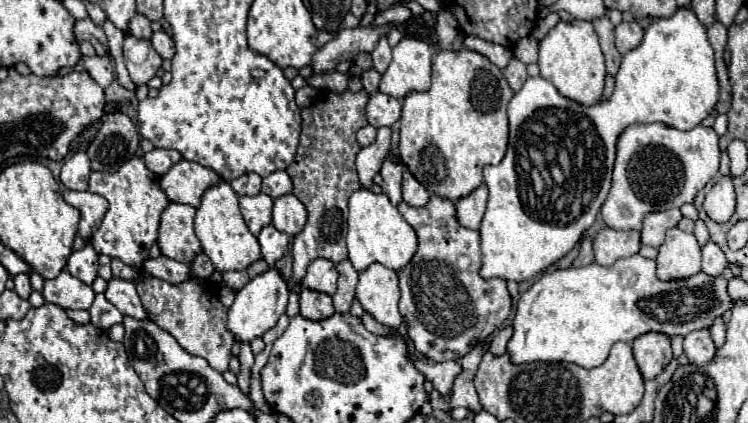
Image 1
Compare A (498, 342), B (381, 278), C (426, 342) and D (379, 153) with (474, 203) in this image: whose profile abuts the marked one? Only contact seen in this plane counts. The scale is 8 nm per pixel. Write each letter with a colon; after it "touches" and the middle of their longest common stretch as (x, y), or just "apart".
A: apart
B: apart
C: touches (459, 221)
D: apart

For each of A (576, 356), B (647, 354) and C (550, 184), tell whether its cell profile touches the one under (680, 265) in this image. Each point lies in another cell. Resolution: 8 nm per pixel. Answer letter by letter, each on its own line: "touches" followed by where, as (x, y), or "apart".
A: touches (674, 278)
B: apart
C: apart

